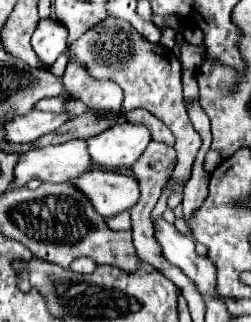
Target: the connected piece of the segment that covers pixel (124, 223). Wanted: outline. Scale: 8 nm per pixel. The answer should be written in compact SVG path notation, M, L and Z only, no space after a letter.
M127 211L121 212L110 219L106 219L106 223L110 225L110 229L114 231L127 231L131 230L130 226L130 213Z

